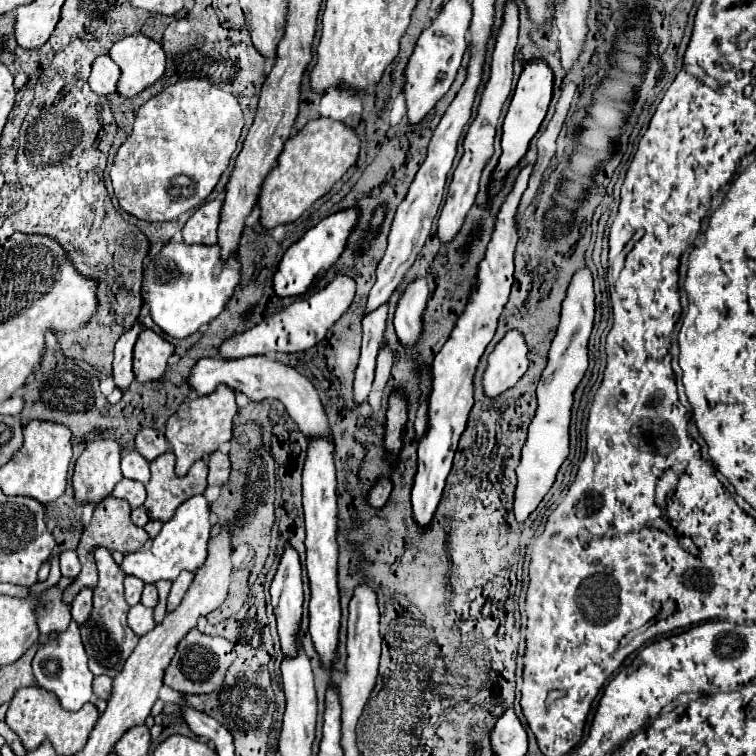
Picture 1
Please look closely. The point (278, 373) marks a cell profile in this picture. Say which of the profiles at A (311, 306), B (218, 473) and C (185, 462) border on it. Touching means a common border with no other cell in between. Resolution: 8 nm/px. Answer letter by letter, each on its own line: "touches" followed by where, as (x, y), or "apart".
A: touches (247, 356)
B: apart
C: touches (215, 389)

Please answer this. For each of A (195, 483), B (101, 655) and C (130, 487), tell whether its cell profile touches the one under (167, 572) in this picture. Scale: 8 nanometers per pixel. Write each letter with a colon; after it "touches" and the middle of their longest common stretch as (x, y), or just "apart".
A: touches (181, 504)
B: touches (123, 570)
C: apart

